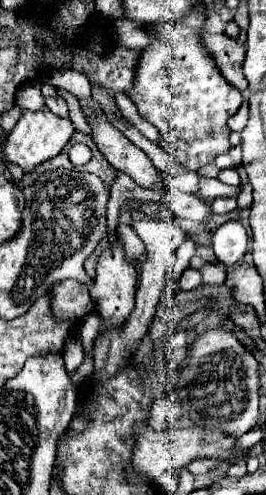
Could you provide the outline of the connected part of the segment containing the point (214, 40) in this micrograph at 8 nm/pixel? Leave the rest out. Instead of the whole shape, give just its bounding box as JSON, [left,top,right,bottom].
[202,33,248,91]

